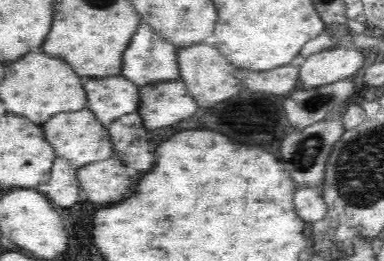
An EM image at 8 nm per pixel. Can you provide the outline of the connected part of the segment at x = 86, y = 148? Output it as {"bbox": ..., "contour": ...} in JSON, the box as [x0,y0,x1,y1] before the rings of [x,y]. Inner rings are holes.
{"bbox":[40,108,114,169],"contour":[[[86,108],[53,114],[40,125],[45,141],[53,148],[56,156],[64,158],[74,169],[114,156],[106,127]]]}

